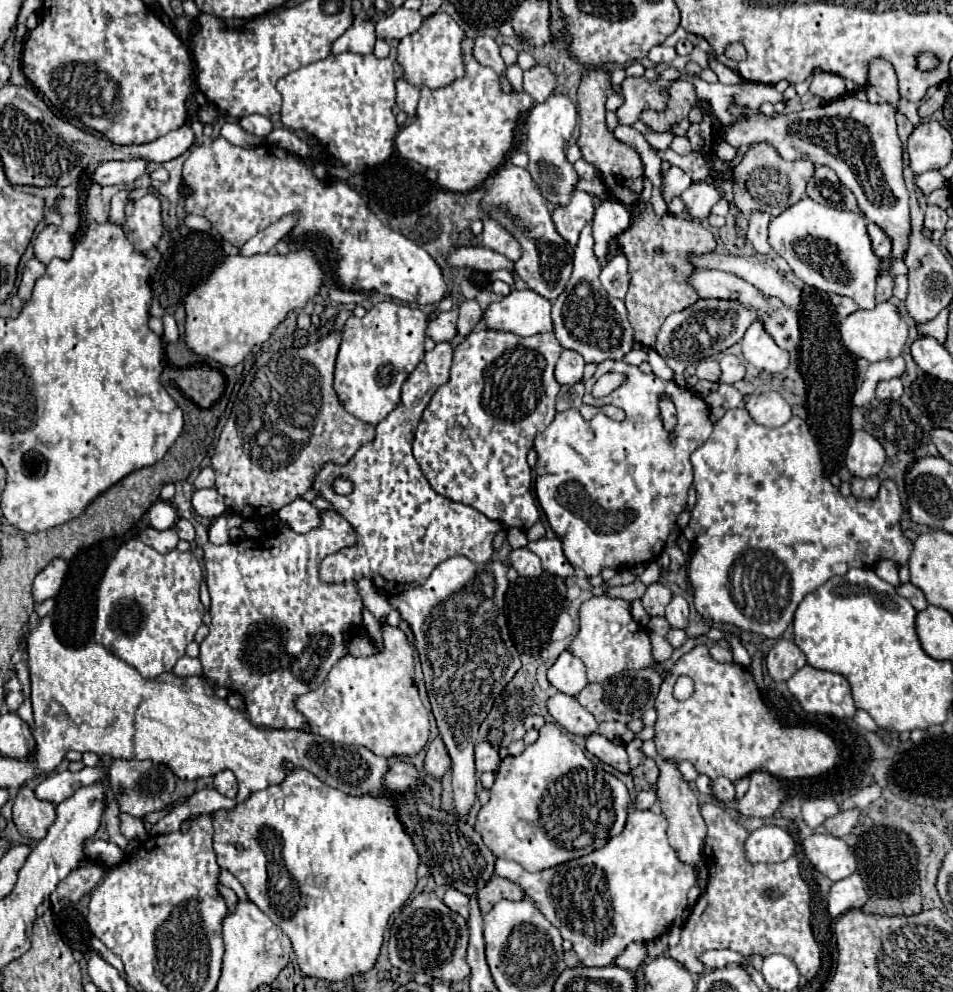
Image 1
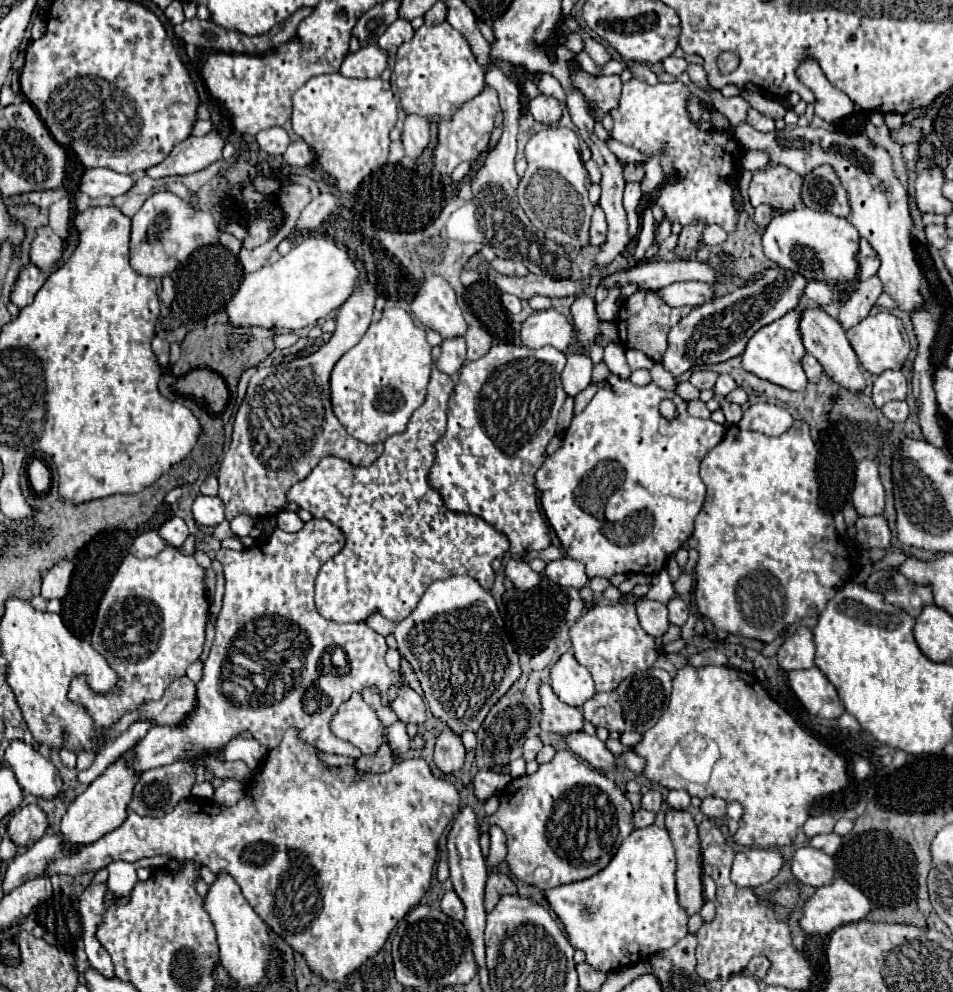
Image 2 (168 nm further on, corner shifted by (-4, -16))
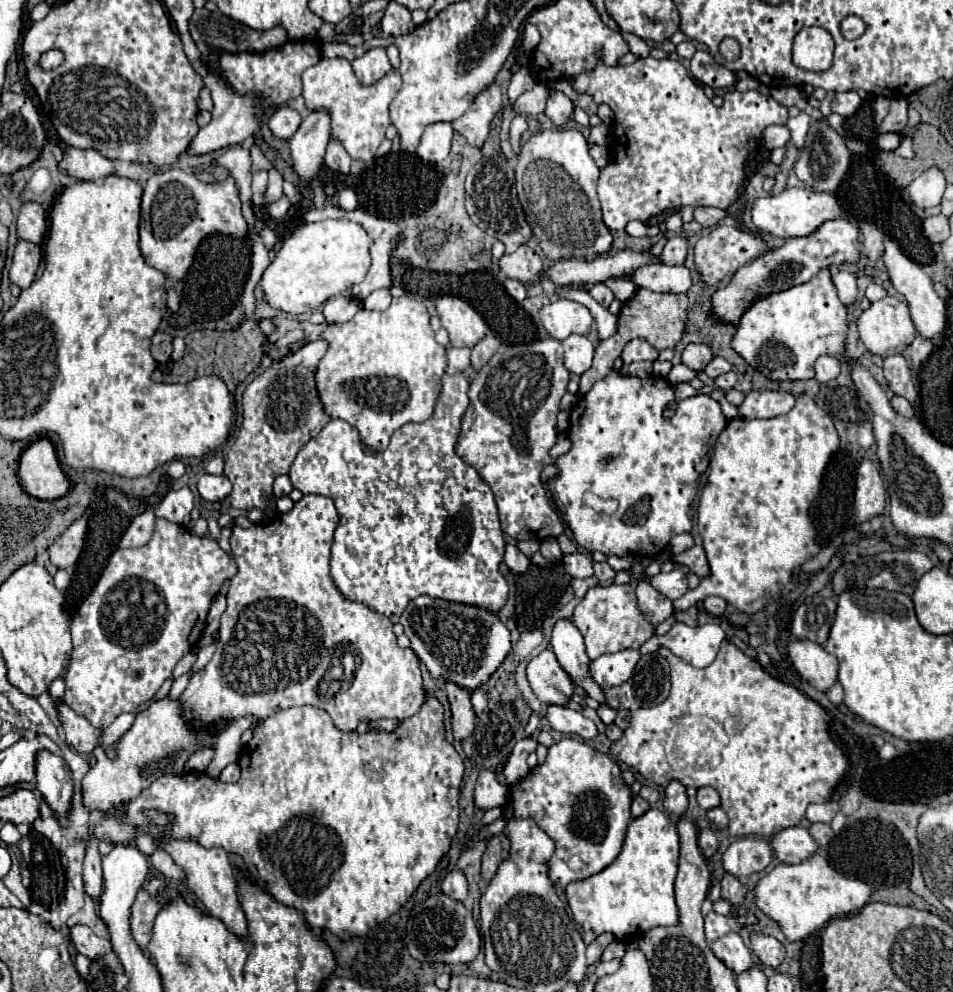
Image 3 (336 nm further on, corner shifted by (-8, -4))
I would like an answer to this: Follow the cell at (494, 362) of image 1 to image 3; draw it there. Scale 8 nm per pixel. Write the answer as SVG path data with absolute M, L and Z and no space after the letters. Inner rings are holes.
M539 340L537 344L521 344L521 346L501 346L489 364L477 372L475 380L469 388L471 406L465 414L457 454L477 468L483 480L491 486L501 528L515 540L543 540L543 538L557 538L563 534L563 522L555 508L547 498L547 490L541 482L541 472L547 464L555 460L549 456L549 450L557 442L557 414L559 414L559 400L567 390L569 370L563 366L563 346L559 340Z

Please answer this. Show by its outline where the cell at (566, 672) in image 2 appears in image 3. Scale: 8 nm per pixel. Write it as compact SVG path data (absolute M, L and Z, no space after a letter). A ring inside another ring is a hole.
M567 618L557 620L557 624L553 626L551 648L553 648L561 668L565 668L565 672L583 690L587 690L587 694L591 698L595 698L599 704L605 704L603 690L589 676L589 668L587 668L589 666L589 656L585 652L583 636L581 636L581 632L577 630L577 626L571 620L567 620Z

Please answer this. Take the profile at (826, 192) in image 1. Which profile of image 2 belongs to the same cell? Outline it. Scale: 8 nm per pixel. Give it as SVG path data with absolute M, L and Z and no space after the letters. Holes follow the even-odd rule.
M829 166L815 168L809 176L803 178L803 204L807 208L829 212L839 218L847 218L851 214L847 192L843 190L837 174Z

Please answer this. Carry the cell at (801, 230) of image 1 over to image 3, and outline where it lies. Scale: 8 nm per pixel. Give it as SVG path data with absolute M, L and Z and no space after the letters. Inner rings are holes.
M801 186L785 188L777 196L763 196L753 202L753 224L759 228L759 232L769 232L771 236L779 238L795 238L795 236L807 236L813 232L813 228L819 228L825 220L831 220L833 216L841 216L841 206L837 204L837 198L833 194L821 194L813 192Z

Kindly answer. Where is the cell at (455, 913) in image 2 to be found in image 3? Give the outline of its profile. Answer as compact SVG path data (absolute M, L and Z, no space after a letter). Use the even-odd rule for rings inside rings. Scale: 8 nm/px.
M453 870L449 872L443 880L441 880L441 890L443 894L447 894L453 900L465 900L467 898L467 878L461 870Z

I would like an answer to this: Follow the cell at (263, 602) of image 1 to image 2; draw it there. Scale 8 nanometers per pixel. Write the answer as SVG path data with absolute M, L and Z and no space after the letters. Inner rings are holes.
M329 520L305 522L305 528L295 534L287 534L283 530L275 530L267 544L245 548L241 552L221 548L217 552L217 560L223 564L225 572L225 594L223 594L223 608L217 618L217 634L213 646L209 650L209 658L203 666L203 678L197 682L197 708L185 718L183 726L177 728L151 728L137 746L131 748L133 758L125 760L125 766L137 774L145 770L159 768L181 760L185 756L195 756L203 752L211 752L215 748L223 748L231 736L239 736L243 732L251 732L255 740L259 740L265 748L279 746L283 734L289 728L299 732L299 738L311 744L317 750L327 754L351 756L358 759L361 751L343 740L337 740L329 732L329 720L333 712L339 708L341 700L347 700L353 690L363 690L363 686L377 684L381 692L387 690L389 684L399 688L399 698L391 702L393 710L397 712L401 722L415 722L423 724L425 704L423 698L413 692L411 688L401 688L397 672L389 670L385 664L387 644L385 638L373 632L365 624L337 624L333 620L323 618L313 602L315 594L315 578L321 566L337 556L345 546L345 534L341 528L331 524ZM341 648L345 652L345 664L333 664L333 652Z

